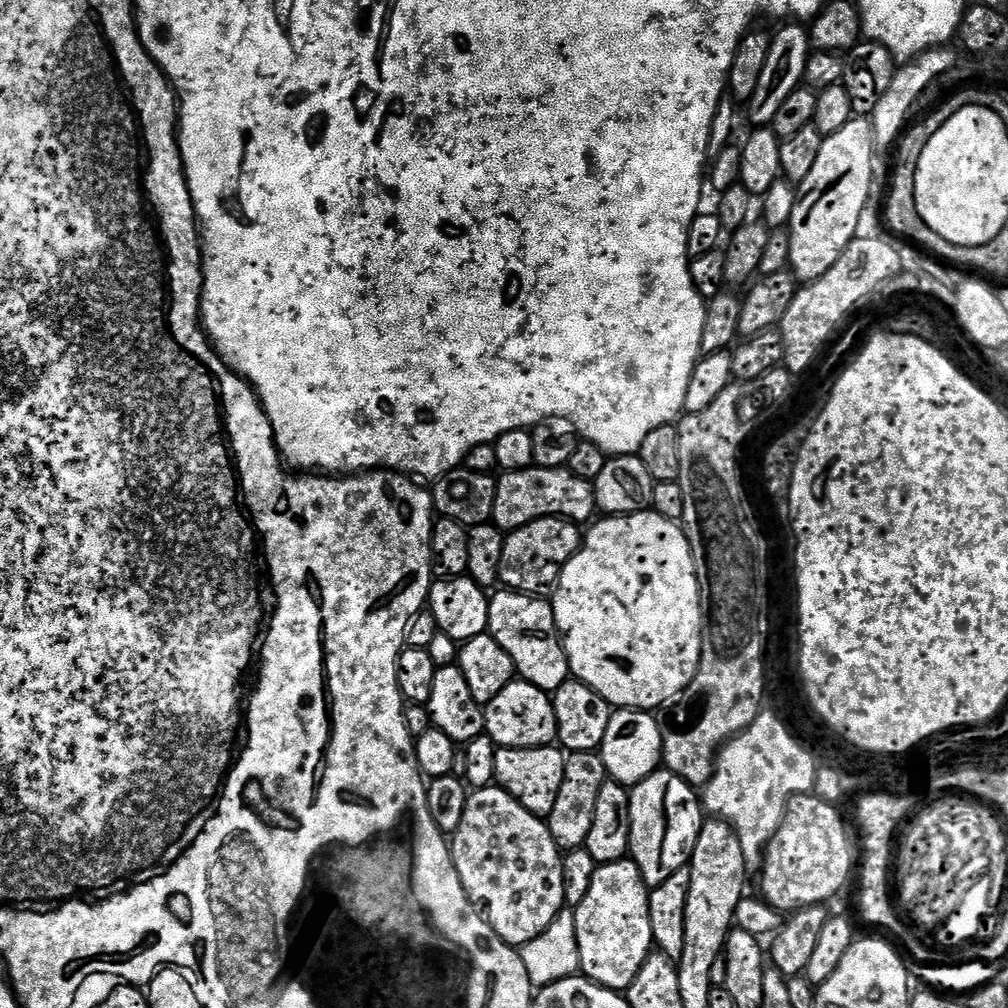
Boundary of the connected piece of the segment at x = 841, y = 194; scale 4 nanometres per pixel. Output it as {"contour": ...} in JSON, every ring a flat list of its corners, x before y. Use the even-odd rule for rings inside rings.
{"contour":[[853,118,846,122,846,126,842,126,842,130,824,138,822,150,814,161,810,174,806,174,806,178,798,186,794,214,786,229,790,238,788,268,797,281,811,282,822,278,822,274,826,274,826,270,830,270,830,266,838,262,846,246,850,246,850,242,856,239,861,231,860,219,863,218,864,211,868,208,868,199,872,196,872,159,877,159,877,156,871,119]]}

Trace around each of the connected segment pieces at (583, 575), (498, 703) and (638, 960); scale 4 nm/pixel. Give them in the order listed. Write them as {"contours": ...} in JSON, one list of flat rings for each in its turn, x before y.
{"contours":[[[651,510,635,512,629,516,600,518,592,526,593,528,589,532,587,529,586,535,583,537,580,551,575,552,564,563,564,567,560,569,560,578,554,585,556,597,551,597,550,600,554,610,554,618,556,619,556,628,560,631,564,641,564,652,568,656,571,675,575,679,582,681,586,686,590,686,606,703,611,704,613,709,663,709,668,701,674,699,683,688,690,686,690,682,700,665,700,651,702,650,706,613,704,604,700,601,700,583,696,577,694,554,690,550,690,542,686,538,683,527,677,521,662,518,658,513]],[[515,679,490,703,484,705,484,730,487,736,501,748,546,748,555,745,558,740,558,718,554,714,552,696,538,686]],[[631,858,601,864,586,898,574,910,578,930,580,972,604,988,623,993,634,982,642,962,653,951,650,930,650,889]]]}

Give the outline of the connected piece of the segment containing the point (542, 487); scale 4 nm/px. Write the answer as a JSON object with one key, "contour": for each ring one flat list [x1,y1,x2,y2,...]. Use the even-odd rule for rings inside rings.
{"contour":[[530,467,505,472,497,479,491,523,507,534,547,516,563,516,573,522,591,521,597,515,596,489,567,468],[593,515,593,516,592,516],[592,516,592,517,591,517]]}

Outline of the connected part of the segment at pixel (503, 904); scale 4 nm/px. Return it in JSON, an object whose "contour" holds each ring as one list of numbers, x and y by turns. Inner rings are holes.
{"contour":[[499,786,475,789,469,795,466,802,466,814,462,814,462,822,459,824,458,830,451,833,450,843,454,866,458,870,458,878,462,878,462,886,466,890,466,894,472,899,472,903,479,908,484,917,488,919,488,925,496,931,498,938,502,938,507,944,523,946,526,942,538,938,538,934,542,934,542,930,546,930,546,926,550,926,550,922,554,922,554,918,558,918,558,914,565,911,564,895,566,894,566,886,564,885,564,858,562,849,554,842,547,823,541,817,534,815,530,810,526,810,526,806,519,804,506,789]]}

